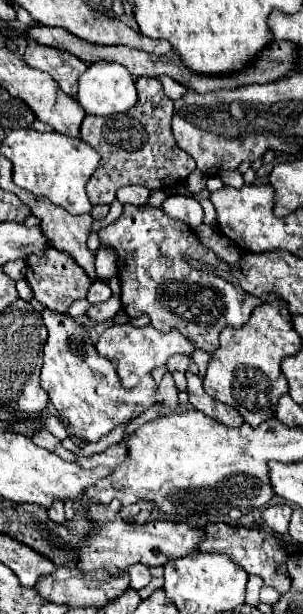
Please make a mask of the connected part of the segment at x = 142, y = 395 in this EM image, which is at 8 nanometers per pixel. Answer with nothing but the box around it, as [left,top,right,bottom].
[40,309,156,441]

